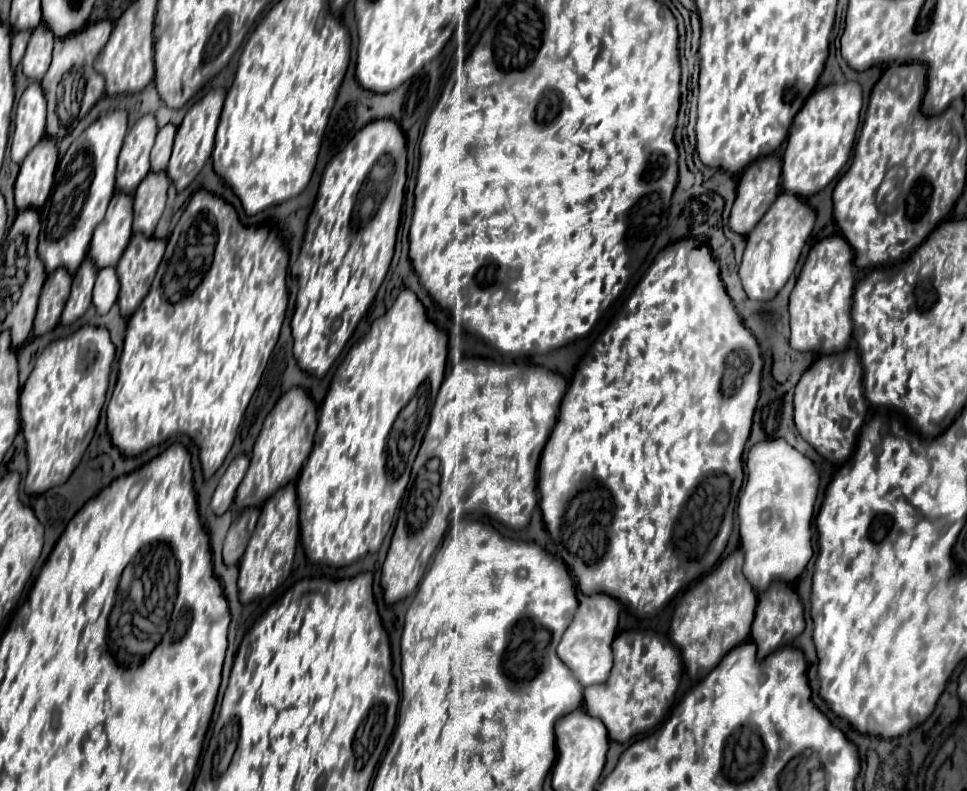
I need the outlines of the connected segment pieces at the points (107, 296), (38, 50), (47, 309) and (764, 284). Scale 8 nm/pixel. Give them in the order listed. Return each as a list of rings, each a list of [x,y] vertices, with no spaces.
[[[113,267],[99,269],[95,289],[93,289],[93,303],[101,315],[107,313],[111,305],[117,301],[117,293],[119,293],[119,281],[115,269]]]
[[[41,23],[41,27],[37,27],[37,31],[31,33],[25,57],[21,61],[23,73],[29,79],[41,81],[41,77],[45,75],[45,71],[51,63],[53,39],[55,39],[55,35],[53,35],[53,31],[49,31],[49,27],[45,27],[45,23]]]
[[[61,267],[61,271],[53,271],[47,275],[45,287],[41,289],[41,303],[37,307],[37,319],[33,325],[33,335],[43,335],[59,323],[63,305],[69,297],[71,275]]]
[[[779,193],[763,219],[755,225],[755,229],[747,235],[747,245],[743,253],[743,261],[739,267],[739,277],[743,281],[743,289],[751,299],[771,299],[775,293],[787,283],[793,273],[801,249],[813,229],[815,209],[807,205],[805,199],[797,199],[797,195]]]

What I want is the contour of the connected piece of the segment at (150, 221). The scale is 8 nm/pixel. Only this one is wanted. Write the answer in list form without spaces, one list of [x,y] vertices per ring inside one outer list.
[[[149,171],[149,175],[139,183],[133,195],[135,199],[133,231],[135,233],[145,233],[147,237],[153,235],[155,225],[165,209],[167,187],[169,187],[169,177],[165,171],[161,171],[161,175],[153,175],[153,171]]]

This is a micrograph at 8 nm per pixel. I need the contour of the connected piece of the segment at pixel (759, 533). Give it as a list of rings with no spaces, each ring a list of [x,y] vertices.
[[[767,439],[751,447],[747,455],[747,481],[739,497],[737,517],[741,547],[745,551],[743,573],[759,593],[775,579],[793,583],[811,559],[809,525],[817,491],[819,475],[815,465],[785,439]]]

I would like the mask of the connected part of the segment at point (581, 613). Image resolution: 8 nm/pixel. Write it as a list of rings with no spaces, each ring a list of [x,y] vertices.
[[[579,595],[579,607],[575,611],[573,621],[565,629],[565,635],[561,637],[557,655],[573,671],[573,675],[583,687],[603,683],[609,677],[609,671],[613,667],[611,641],[617,633],[617,623],[619,623],[617,599],[609,599],[609,595]]]

